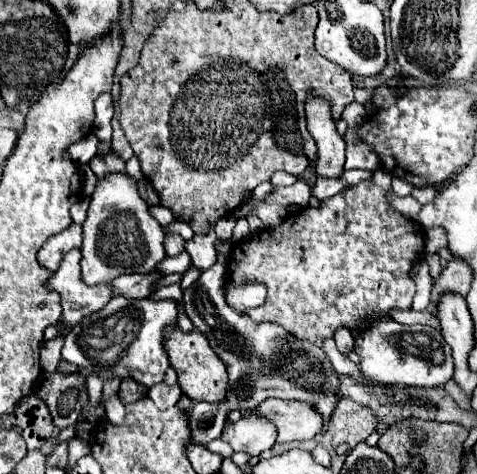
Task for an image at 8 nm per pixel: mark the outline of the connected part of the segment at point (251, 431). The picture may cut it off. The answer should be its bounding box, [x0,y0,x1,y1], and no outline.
[221,416,275,456]

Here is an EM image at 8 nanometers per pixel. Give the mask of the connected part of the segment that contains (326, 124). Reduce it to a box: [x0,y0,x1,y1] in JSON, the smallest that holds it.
[307,92,345,176]

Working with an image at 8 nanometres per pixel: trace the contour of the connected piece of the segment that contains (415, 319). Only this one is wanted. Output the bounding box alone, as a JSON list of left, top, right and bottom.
[391,310,441,330]

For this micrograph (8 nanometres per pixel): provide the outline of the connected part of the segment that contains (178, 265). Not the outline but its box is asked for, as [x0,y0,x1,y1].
[157,252,191,276]

